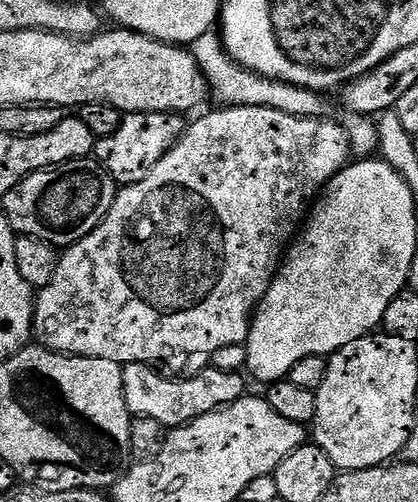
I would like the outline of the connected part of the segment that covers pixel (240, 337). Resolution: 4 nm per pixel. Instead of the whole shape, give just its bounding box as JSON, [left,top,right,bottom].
[34,106,353,366]

